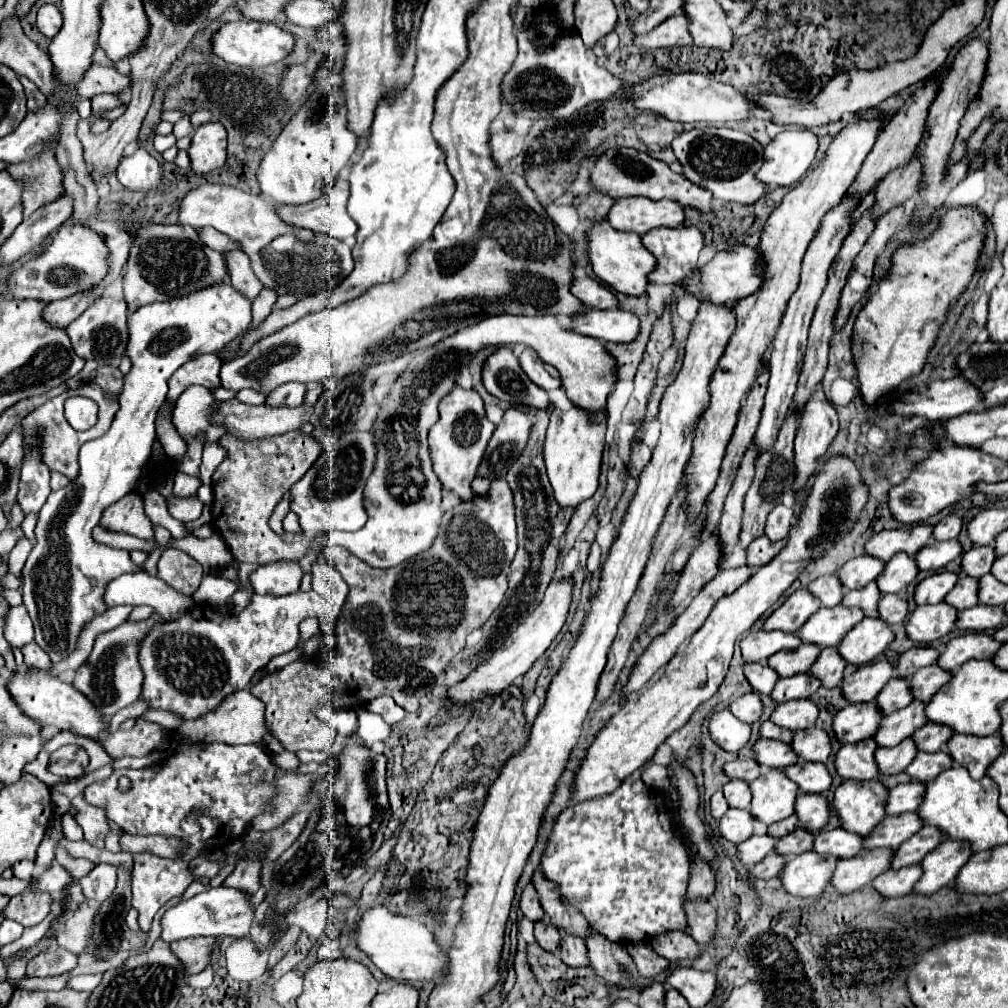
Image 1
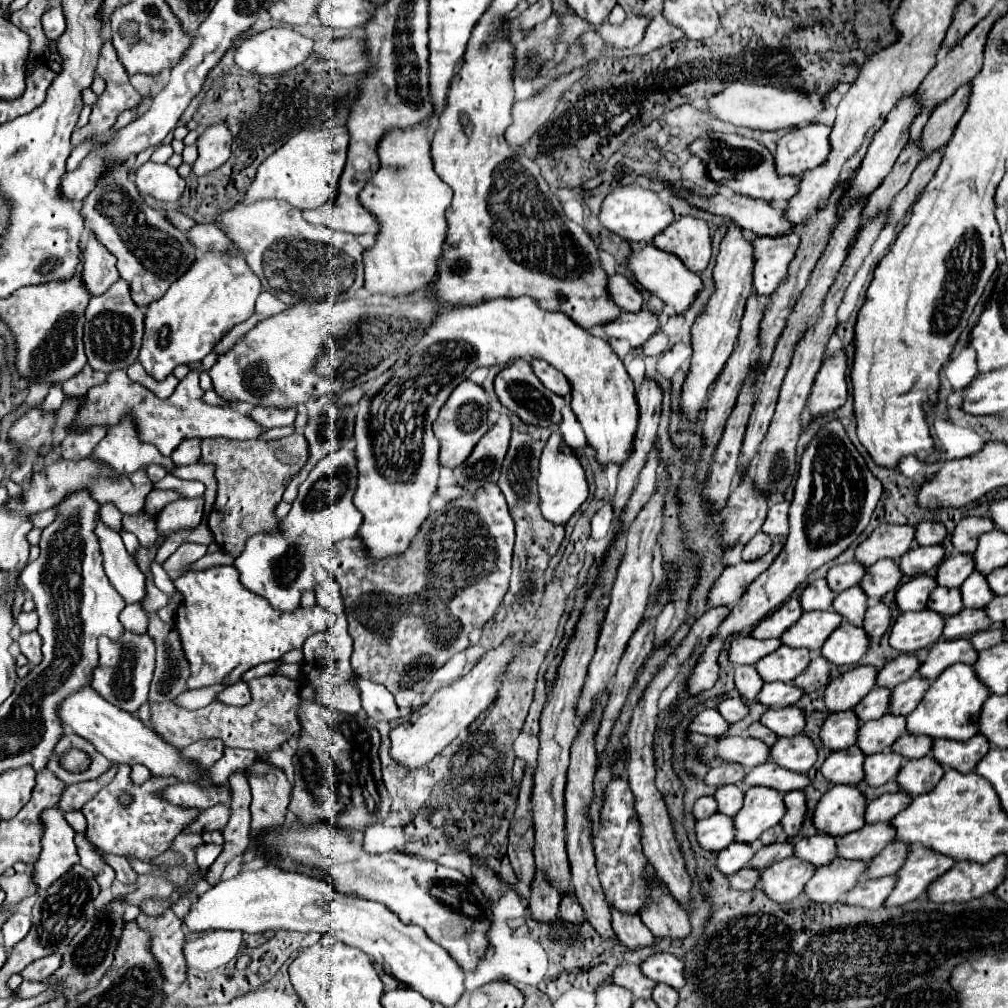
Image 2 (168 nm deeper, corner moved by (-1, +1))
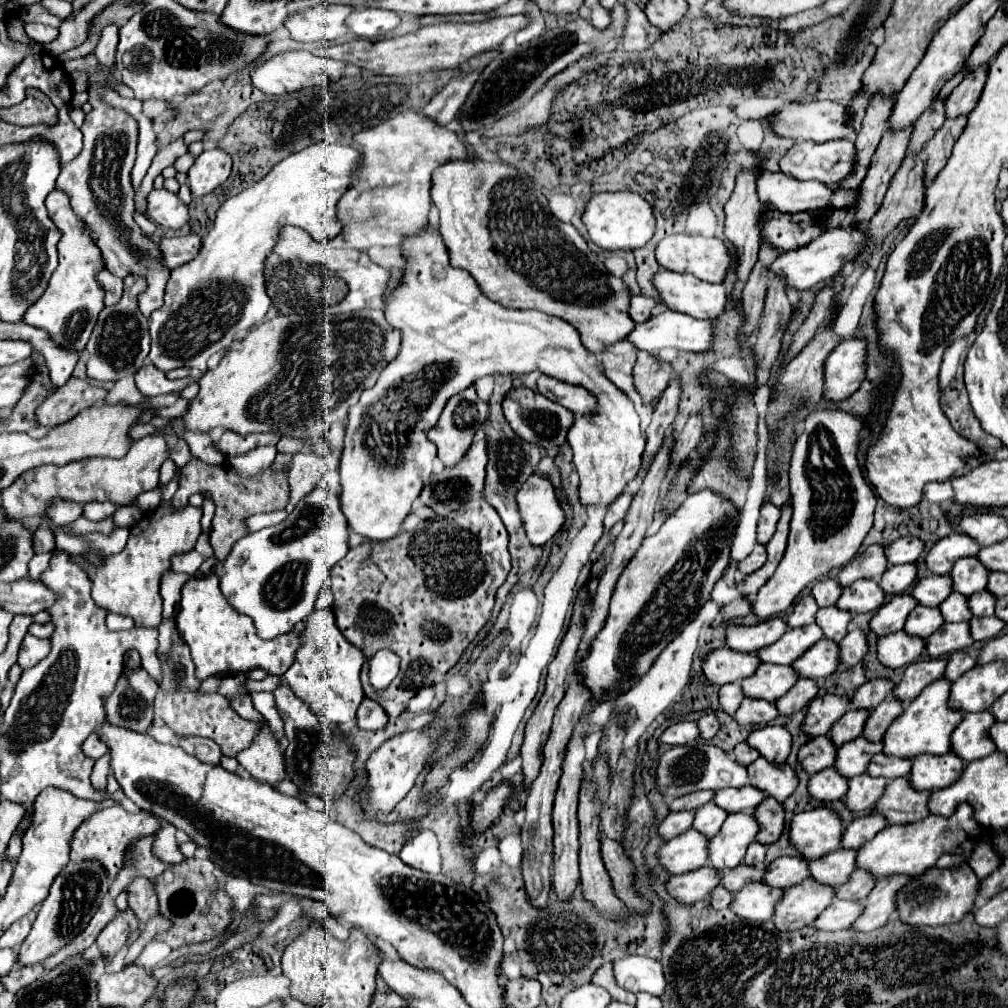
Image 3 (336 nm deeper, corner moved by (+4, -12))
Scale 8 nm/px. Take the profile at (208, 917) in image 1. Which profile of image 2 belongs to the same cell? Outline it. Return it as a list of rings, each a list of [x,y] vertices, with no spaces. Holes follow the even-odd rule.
[[[262,867],[256,871],[244,871],[228,881],[220,881],[190,905],[184,925],[192,933],[210,929],[232,929],[242,933],[262,933],[272,929],[330,933],[342,943],[362,949],[388,975],[422,993],[432,1003],[452,1007],[464,993],[462,969],[458,963],[454,963],[444,947],[428,939],[422,927],[404,925],[398,915],[390,913],[390,909],[382,907],[382,903],[338,895],[330,883],[322,883],[322,879],[310,879],[308,875],[298,875],[294,871]]]

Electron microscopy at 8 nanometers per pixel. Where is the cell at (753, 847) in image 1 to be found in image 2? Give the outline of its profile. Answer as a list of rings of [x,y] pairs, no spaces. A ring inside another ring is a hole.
[[[734,841],[718,853],[718,869],[726,875],[732,875],[750,863],[750,859],[754,857],[754,851],[756,849],[750,843]]]

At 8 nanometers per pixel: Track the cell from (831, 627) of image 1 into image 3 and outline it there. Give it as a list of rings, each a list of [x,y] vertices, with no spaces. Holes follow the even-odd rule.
[[[817,624],[789,628],[785,636],[781,636],[781,640],[769,644],[769,648],[761,648],[761,652],[755,652],[755,654],[761,662],[793,664],[797,656],[801,656],[807,648],[811,648],[821,638],[823,638],[823,632],[821,628],[817,628]]]

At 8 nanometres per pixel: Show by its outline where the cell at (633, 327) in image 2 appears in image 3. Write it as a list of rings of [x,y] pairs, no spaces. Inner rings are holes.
[[[663,310],[655,316],[651,316],[647,322],[637,324],[635,330],[627,338],[637,350],[655,352],[661,348],[675,348],[675,350],[687,350],[687,352],[707,352],[713,348],[713,322],[711,320],[697,320],[691,316],[685,316],[681,312]]]

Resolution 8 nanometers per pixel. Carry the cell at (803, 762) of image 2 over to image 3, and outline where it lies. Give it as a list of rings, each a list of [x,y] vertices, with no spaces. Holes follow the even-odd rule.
[[[757,758],[753,764],[749,764],[747,776],[751,786],[759,788],[777,802],[783,802],[797,788],[797,776],[787,764],[769,764],[765,758]]]

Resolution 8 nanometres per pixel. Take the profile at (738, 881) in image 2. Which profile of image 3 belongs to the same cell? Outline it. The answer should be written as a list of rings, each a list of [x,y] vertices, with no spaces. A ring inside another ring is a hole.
[[[723,886],[713,888],[713,892],[711,892],[709,898],[707,898],[707,904],[709,904],[711,908],[717,908],[717,910],[727,908],[729,902],[731,902],[731,894],[729,894],[729,890],[725,890]]]

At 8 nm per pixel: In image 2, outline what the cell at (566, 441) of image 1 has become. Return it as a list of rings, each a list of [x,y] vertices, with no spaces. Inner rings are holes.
[[[556,429],[552,431],[550,439],[546,441],[546,447],[542,451],[540,459],[540,475],[538,475],[538,487],[540,487],[540,509],[544,519],[552,523],[568,523],[568,519],[576,513],[576,509],[588,499],[588,479],[586,471],[572,447],[566,445],[562,439],[562,433]]]

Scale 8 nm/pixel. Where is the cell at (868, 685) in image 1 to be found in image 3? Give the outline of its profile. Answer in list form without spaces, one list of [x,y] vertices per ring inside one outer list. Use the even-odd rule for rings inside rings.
[[[825,694],[815,698],[805,714],[803,732],[811,738],[827,736],[831,726],[847,712],[849,698],[839,698],[835,694]]]

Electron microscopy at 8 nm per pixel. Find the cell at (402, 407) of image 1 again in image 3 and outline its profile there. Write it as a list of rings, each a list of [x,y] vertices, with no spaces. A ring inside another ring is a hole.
[[[425,226],[413,238],[407,238],[401,246],[407,258],[403,284],[387,296],[385,316],[387,322],[401,330],[401,350],[381,372],[377,384],[363,390],[359,402],[349,410],[345,450],[341,458],[341,510],[353,528],[353,532],[367,536],[369,540],[383,542],[399,534],[403,518],[411,512],[411,504],[423,490],[425,480],[433,470],[437,448],[429,442],[427,432],[433,428],[445,408],[445,402],[471,386],[477,378],[489,374],[529,374],[539,370],[547,376],[585,386],[597,396],[597,414],[581,416],[569,430],[567,442],[573,448],[573,466],[579,472],[579,500],[583,506],[607,508],[623,488],[637,476],[641,468],[641,456],[645,450],[645,436],[639,426],[639,416],[633,402],[605,376],[595,354],[591,354],[579,340],[579,332],[561,318],[537,312],[537,310],[507,310],[501,304],[483,296],[477,282],[465,272],[449,264],[449,254],[439,240],[441,236]]]

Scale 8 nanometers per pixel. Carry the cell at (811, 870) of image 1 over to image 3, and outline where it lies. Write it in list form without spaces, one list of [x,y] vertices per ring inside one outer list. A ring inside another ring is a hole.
[[[751,882],[751,884],[745,884],[745,888],[731,894],[733,900],[729,908],[745,920],[765,922],[765,920],[771,920],[775,904],[779,902],[781,894],[783,894],[781,890],[769,888],[761,882]]]

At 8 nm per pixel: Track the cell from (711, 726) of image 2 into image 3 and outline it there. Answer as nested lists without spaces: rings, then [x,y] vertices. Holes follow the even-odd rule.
[[[677,722],[669,726],[661,736],[659,742],[667,746],[681,746],[681,744],[691,744],[699,740],[699,730],[695,722]]]

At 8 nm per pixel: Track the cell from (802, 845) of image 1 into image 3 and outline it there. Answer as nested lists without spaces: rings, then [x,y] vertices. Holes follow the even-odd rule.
[[[739,864],[737,868],[733,868],[733,870],[729,870],[729,872],[723,874],[721,886],[727,888],[727,890],[731,890],[731,892],[735,892],[735,890],[743,888],[743,886],[749,884],[749,882],[761,880],[763,874],[765,874],[763,870],[757,870],[757,868],[747,866],[747,864]]]

